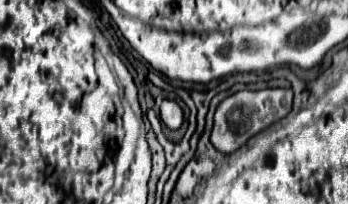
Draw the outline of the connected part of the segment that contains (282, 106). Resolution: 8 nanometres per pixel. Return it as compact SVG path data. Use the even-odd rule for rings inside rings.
M268 88L268 90L242 90L228 96L224 102L218 104L213 118L213 128L210 141L216 150L230 154L246 144L254 134L274 124L274 120L282 120L292 110L292 90L290 88Z

